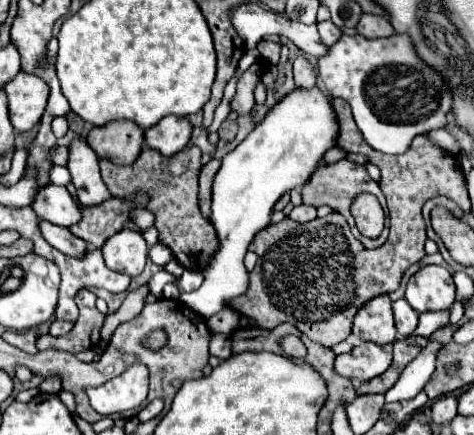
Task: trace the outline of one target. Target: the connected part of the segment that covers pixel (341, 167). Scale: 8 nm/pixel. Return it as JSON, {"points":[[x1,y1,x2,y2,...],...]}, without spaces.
{"points":[[342,159,342,161,338,161,338,163,332,163,332,165,320,165,316,171,314,171,314,175,312,175,312,179,302,187,302,201,306,203,306,205,314,205,314,207,320,207,320,205,330,205,334,211,338,211,340,215,344,215,346,217,346,221,348,221,348,225,350,225,350,229,352,229,352,233,354,233,354,237,366,247,366,249,376,249,376,247,380,247,380,245,384,245,386,243,386,239,388,239,390,224,385,222,384,231,382,231,382,235,378,237,378,239,370,239,370,237,364,237,358,229,356,229,356,223,354,223,354,219,352,219,352,215,350,215,350,205,352,205,352,199,358,195,358,193,372,193,378,198,378,201,382,205,384,209,386,217,389,219,389,211,387,208,386,198,382,195,382,191,380,191,380,187,378,187,378,183,374,181,374,179,370,179,370,175,368,175,368,171,366,171,366,167,364,165,356,165,356,163,352,163,352,161,348,161,348,159]]}

